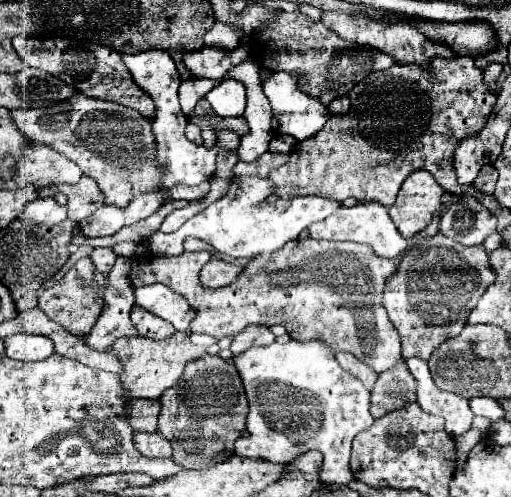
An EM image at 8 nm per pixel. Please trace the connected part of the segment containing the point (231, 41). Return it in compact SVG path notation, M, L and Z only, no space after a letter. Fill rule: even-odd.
M218 22L218 26L210 28L210 32L204 34L204 44L216 46L222 50L234 50L240 44L240 38L238 38L236 30L232 30L228 24Z

